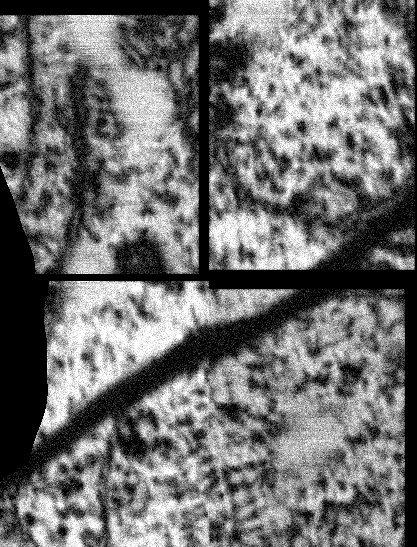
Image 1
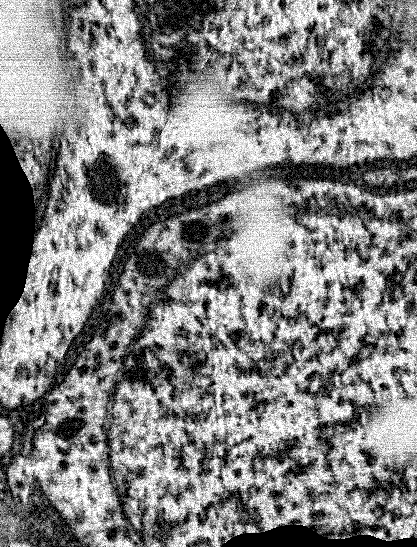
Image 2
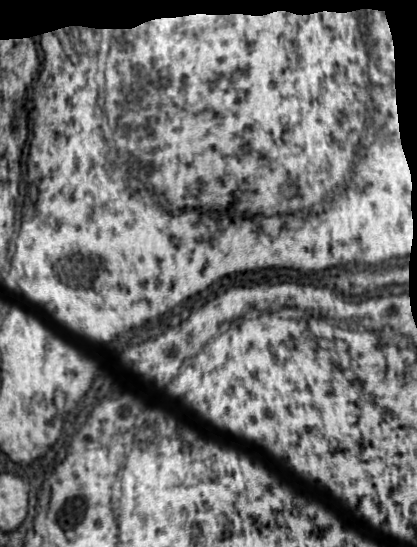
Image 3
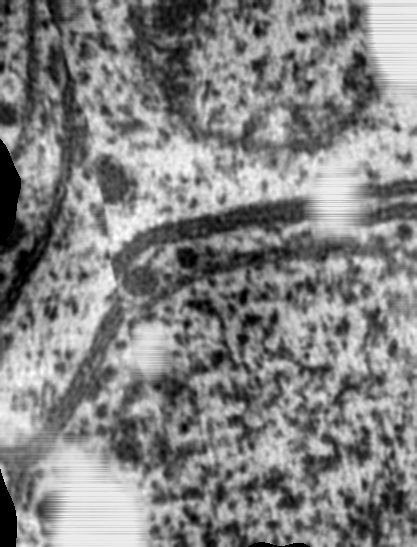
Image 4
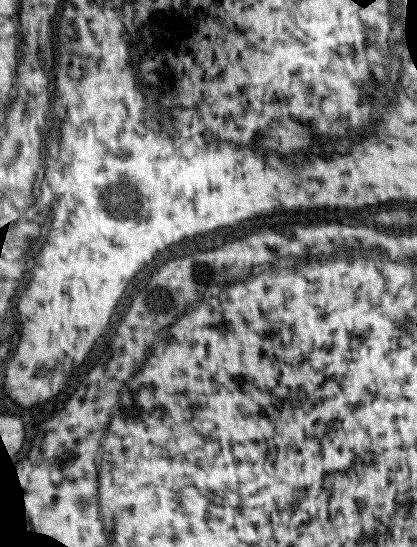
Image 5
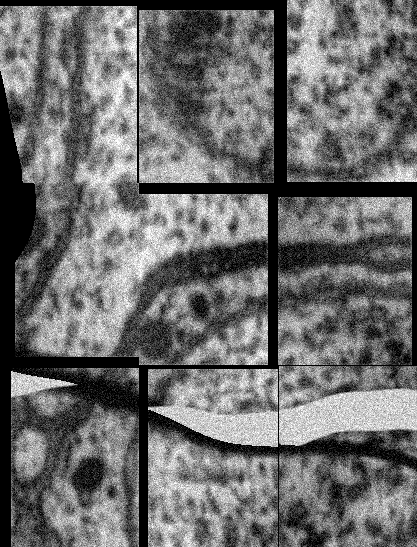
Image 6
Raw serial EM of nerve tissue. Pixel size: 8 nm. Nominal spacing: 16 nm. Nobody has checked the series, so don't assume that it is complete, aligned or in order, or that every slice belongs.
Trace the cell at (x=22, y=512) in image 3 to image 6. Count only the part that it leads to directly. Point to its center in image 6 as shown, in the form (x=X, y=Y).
(x=30, y=447)

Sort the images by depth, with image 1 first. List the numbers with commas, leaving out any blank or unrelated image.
1, 5, 2, 4, 6, 3

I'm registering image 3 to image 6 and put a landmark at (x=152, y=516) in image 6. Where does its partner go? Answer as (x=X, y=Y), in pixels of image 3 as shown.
(x=144, y=533)

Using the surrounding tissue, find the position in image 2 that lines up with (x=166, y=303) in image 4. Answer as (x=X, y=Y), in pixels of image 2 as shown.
(x=181, y=284)

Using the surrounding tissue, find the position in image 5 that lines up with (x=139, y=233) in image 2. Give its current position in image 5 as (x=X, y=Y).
(x=152, y=270)

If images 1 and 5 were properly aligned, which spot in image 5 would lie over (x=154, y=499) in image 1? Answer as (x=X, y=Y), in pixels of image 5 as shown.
(x=147, y=459)

